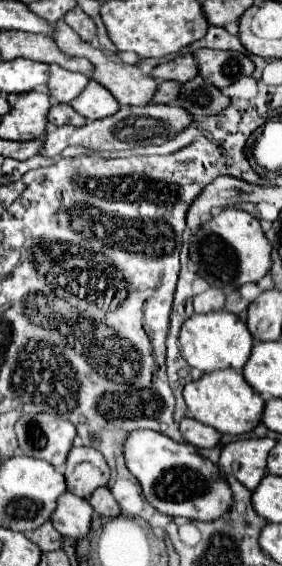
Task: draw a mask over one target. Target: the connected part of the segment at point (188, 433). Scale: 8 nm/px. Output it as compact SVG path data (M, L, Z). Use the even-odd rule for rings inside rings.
M182 418L180 422L180 432L184 440L196 448L212 448L220 442L220 432L214 428L196 422L194 418Z

